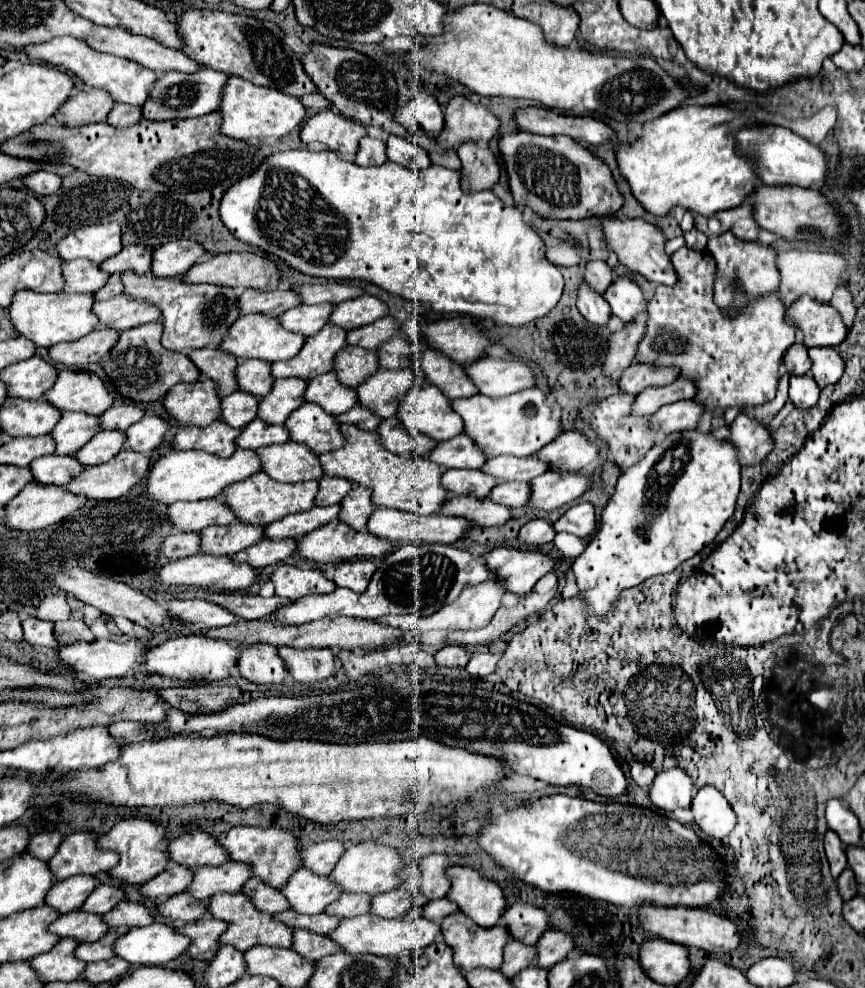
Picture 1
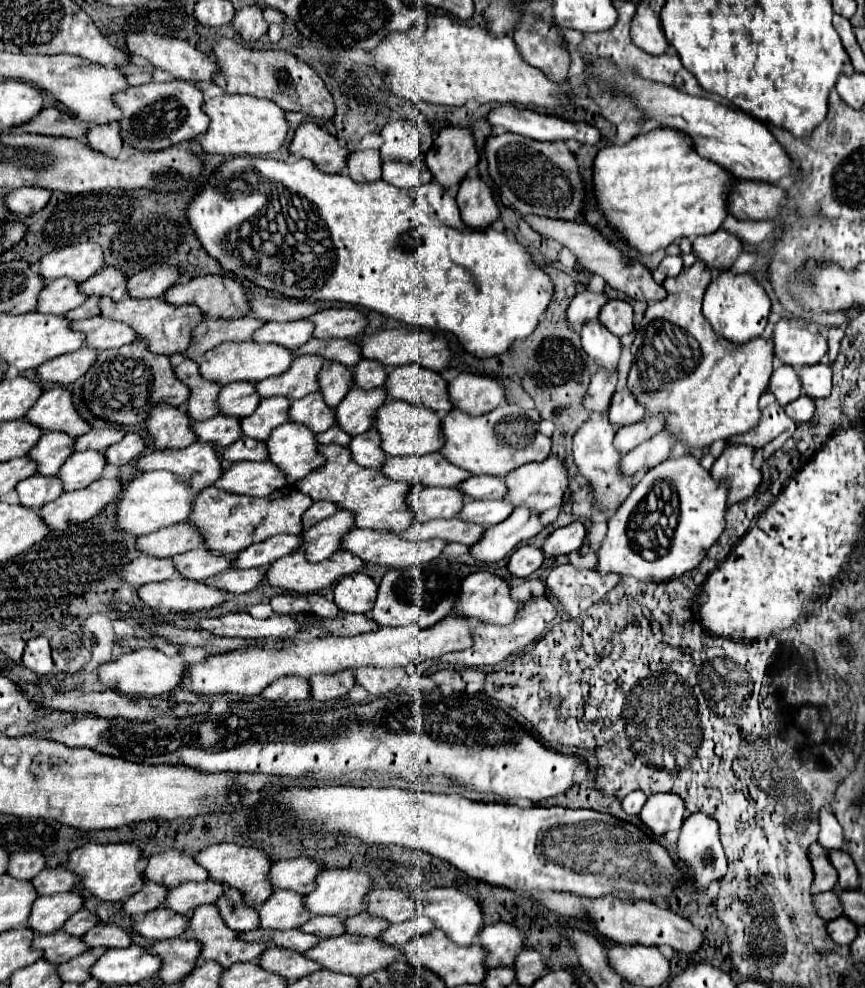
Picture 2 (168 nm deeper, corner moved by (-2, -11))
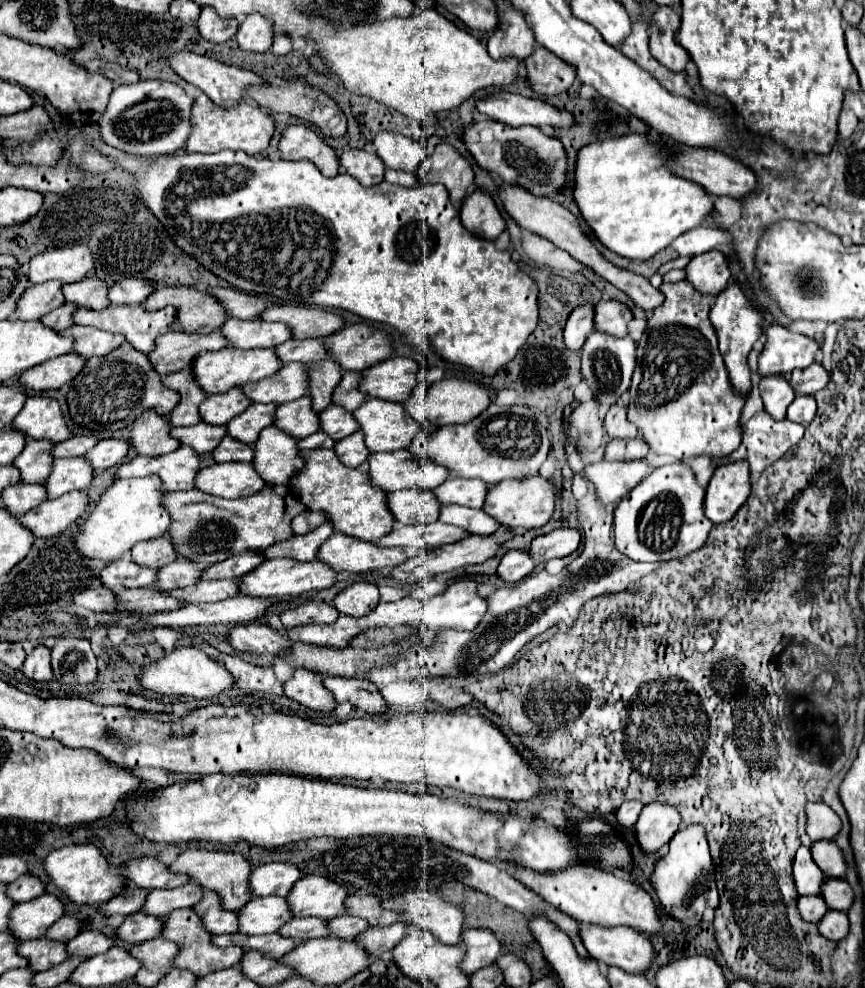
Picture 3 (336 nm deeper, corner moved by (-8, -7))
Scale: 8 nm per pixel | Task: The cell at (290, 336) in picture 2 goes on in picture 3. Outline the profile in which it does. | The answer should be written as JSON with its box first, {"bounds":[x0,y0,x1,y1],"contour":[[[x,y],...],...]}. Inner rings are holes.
{"bounds":[220,317,292,349],"contour":[[[230,317],[220,331],[228,337],[230,345],[240,349],[256,349],[256,347],[276,347],[292,337],[292,329],[286,323],[270,323],[270,321],[242,321]]]}

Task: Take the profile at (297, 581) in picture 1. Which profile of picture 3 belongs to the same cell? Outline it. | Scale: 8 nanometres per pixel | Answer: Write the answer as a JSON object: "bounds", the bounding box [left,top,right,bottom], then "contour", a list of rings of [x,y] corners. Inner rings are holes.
{"bounds":[280,601,338,627],"contour":[[[300,601],[280,611],[284,627],[298,627],[306,623],[334,623],[338,609],[326,601]]]}

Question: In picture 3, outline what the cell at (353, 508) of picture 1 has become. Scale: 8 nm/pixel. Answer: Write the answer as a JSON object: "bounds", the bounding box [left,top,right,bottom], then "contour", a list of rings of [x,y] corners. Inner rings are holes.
{"bounds":[266,521,334,561],"contour":[[[324,521],[320,527],[316,527],[314,531],[306,533],[306,535],[298,535],[298,537],[290,537],[286,541],[280,541],[272,547],[268,547],[266,559],[272,557],[296,557],[298,561],[314,561],[318,557],[318,549],[320,545],[334,533],[334,525],[332,521]]]}

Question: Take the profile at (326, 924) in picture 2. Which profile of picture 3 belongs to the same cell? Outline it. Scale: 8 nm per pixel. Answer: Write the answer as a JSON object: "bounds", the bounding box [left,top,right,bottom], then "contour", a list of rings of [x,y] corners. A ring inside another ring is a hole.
{"bounds":[280,917,330,941],"contour":[[[294,917],[288,921],[288,925],[284,925],[284,929],[280,929],[280,935],[292,937],[296,941],[306,941],[312,937],[328,937],[330,929],[328,921],[320,917]]]}

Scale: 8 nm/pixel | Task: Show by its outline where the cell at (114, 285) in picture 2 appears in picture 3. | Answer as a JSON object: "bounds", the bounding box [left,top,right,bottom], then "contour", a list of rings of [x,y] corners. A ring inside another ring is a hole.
{"bounds":[64,277,110,309],"contour":[[[86,277],[82,281],[64,285],[64,299],[66,303],[76,303],[78,307],[90,307],[90,309],[104,309],[110,305],[108,291],[110,283],[106,279]]]}

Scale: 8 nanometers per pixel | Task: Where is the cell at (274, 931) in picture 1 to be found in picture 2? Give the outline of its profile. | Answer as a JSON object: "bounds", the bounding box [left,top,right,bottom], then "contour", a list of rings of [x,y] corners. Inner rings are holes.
{"bounds":[184,905,266,969],"contour":[[[200,905],[192,911],[184,937],[202,945],[202,961],[216,961],[222,969],[228,969],[234,963],[258,961],[262,949],[266,949],[264,943],[240,941],[236,931],[222,925],[222,917],[218,917],[218,909],[214,909],[214,905]]]}

